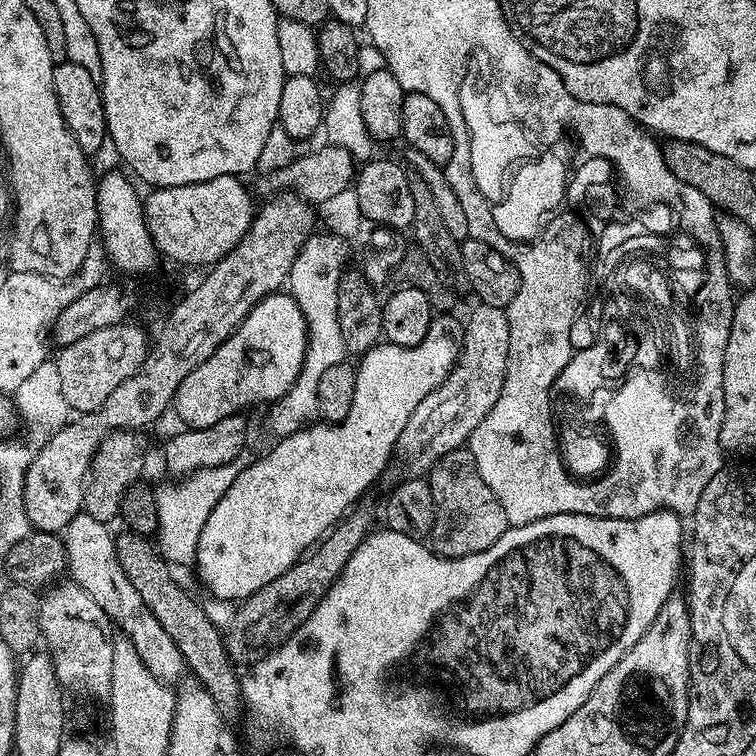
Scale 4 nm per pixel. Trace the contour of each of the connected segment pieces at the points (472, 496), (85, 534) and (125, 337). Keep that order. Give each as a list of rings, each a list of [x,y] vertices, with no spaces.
[[[467,447],[443,456],[427,473],[426,479],[436,507],[436,521],[430,533],[430,544],[436,555],[453,560],[490,550],[509,528],[502,502],[498,502],[494,490],[482,482],[478,462],[474,462],[474,454]]]
[[[81,514],[65,525],[62,539],[68,559],[67,571],[71,579],[98,602],[98,606],[109,616],[111,623],[134,644],[138,657],[150,674],[167,686],[172,686],[175,680],[182,679],[184,674],[186,675],[186,665],[179,647],[163,630],[158,618],[143,604],[141,595],[134,590],[130,579],[119,565],[113,529],[98,522],[96,516]]]
[[[133,322],[106,326],[106,330],[94,330],[78,342],[70,342],[59,349],[60,357],[55,357],[58,374],[62,378],[62,394],[73,413],[93,412],[142,366],[148,357],[150,336],[147,336]]]

